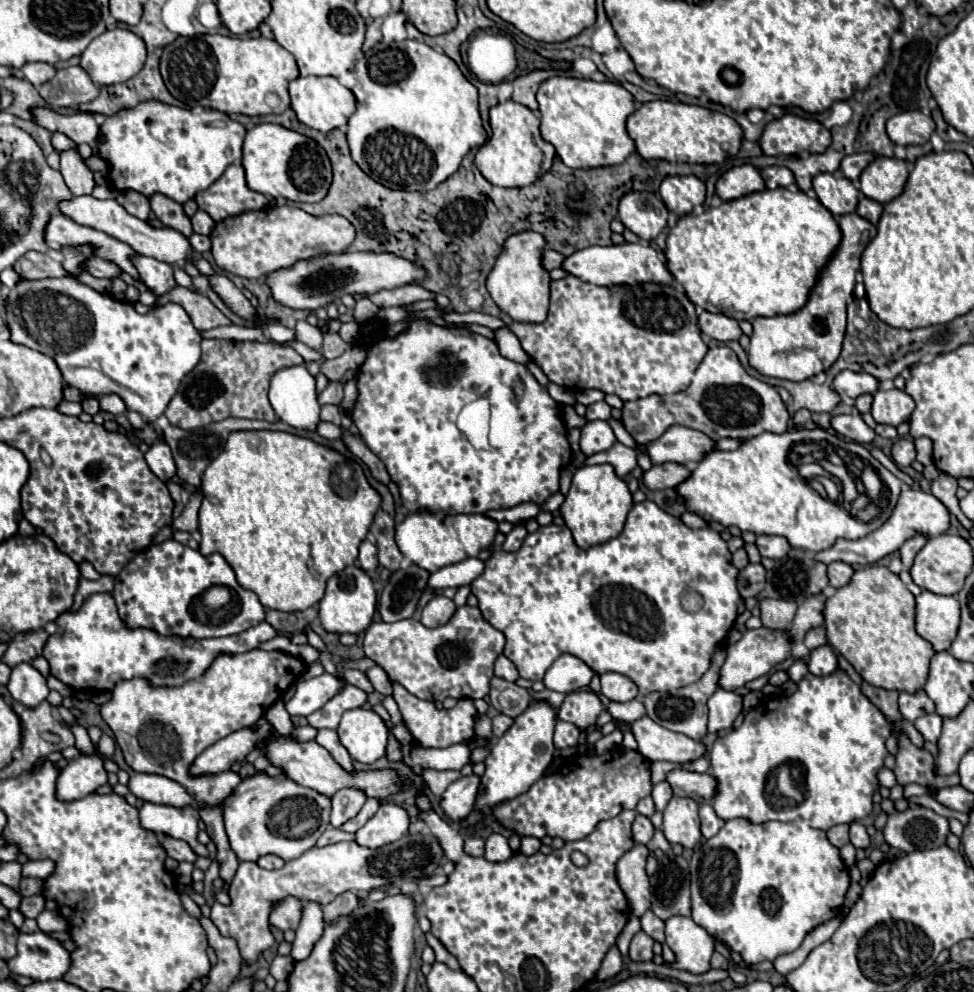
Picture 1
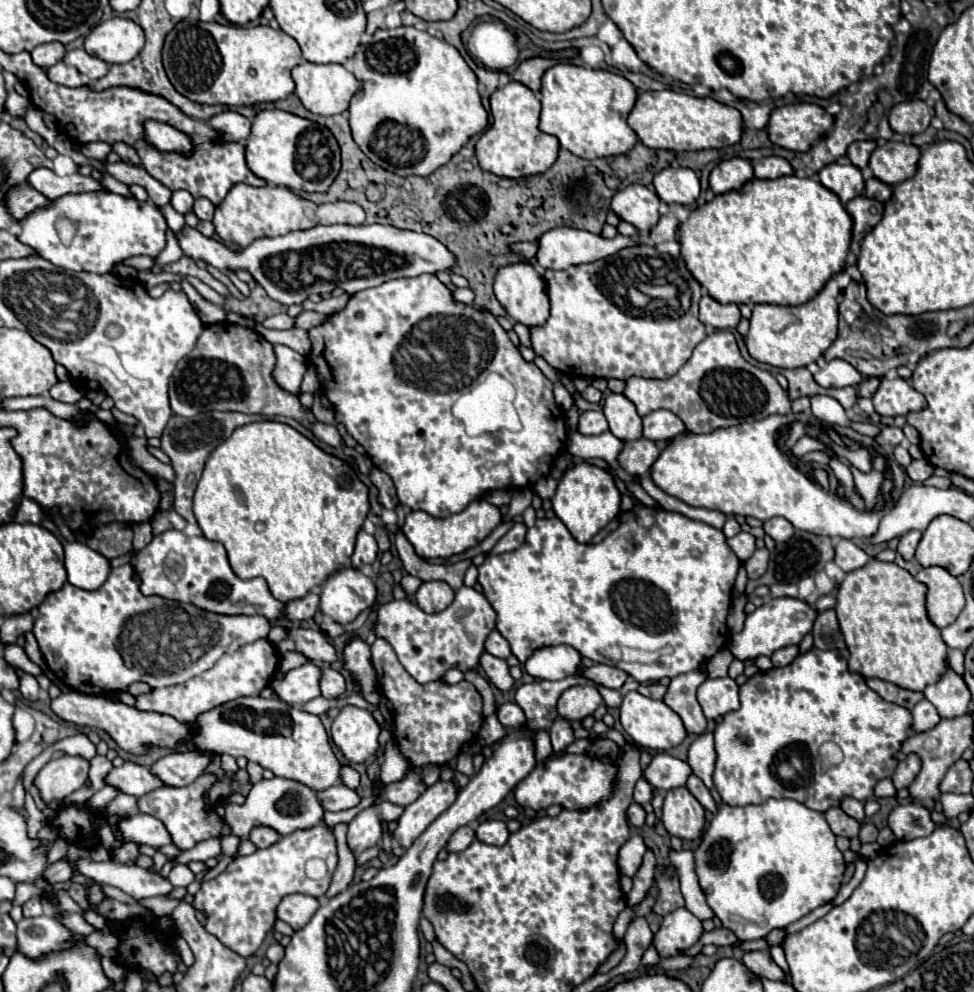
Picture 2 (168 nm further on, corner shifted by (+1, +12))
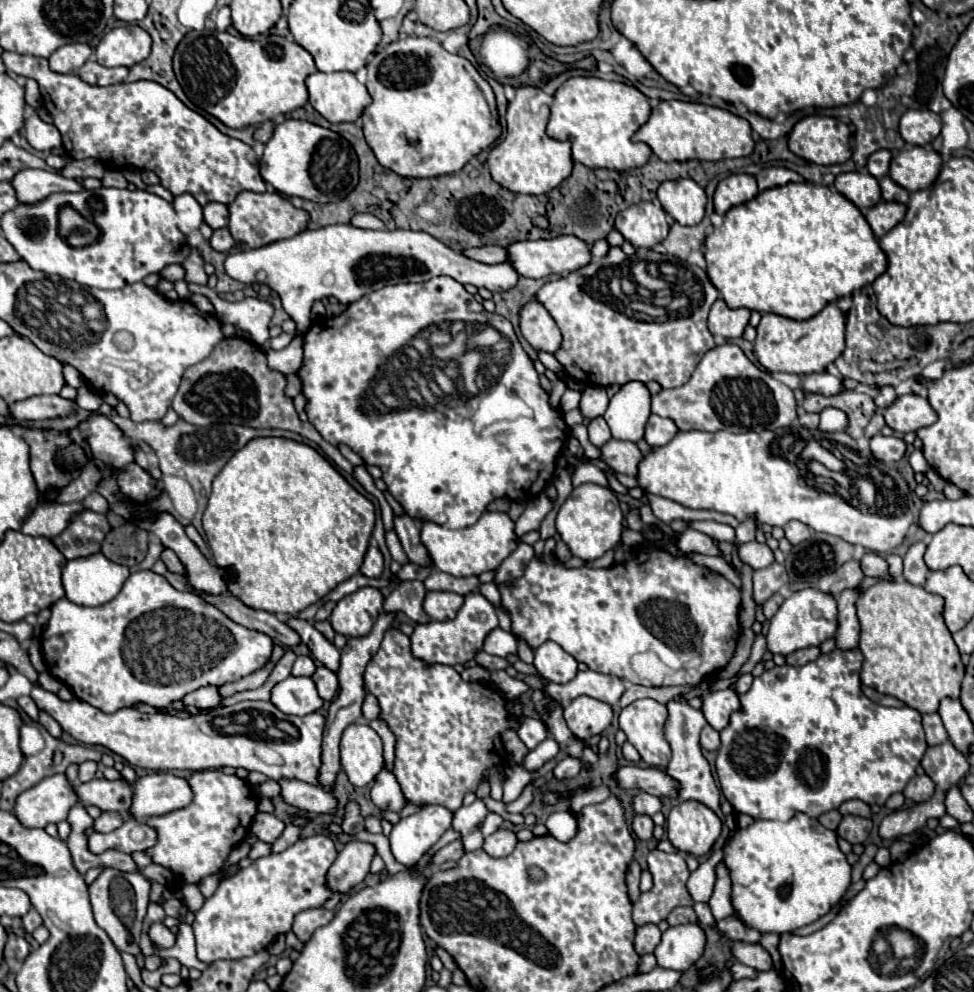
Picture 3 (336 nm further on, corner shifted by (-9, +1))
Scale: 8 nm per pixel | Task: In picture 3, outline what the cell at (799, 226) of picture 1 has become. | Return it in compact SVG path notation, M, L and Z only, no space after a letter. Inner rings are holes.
M809 181L787 183L761 191L755 199L735 205L727 211L721 227L705 237L705 261L709 281L717 287L731 309L747 307L759 313L777 313L789 319L811 319L827 303L837 301L867 283L873 283L885 269L883 255L863 213L831 187Z

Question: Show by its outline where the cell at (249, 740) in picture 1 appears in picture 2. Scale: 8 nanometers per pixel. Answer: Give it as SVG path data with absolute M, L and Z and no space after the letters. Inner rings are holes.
M197 750L171 752L159 758L149 770L163 782L163 786L181 788L189 786L197 776L205 772L209 758L211 758L209 752L197 752Z

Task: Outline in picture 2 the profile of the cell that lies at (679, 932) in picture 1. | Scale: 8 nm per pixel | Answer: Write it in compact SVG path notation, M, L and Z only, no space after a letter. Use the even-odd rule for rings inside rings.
M677 908L663 918L659 932L653 936L653 946L659 958L669 958L691 948L701 934L701 920L687 908Z

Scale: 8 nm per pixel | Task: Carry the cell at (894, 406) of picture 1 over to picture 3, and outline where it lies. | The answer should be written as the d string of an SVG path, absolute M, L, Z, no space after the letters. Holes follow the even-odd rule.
M909 393L903 397L897 397L893 401L893 405L889 405L885 411L885 423L901 433L909 433L909 431L917 431L921 427L927 427L931 423L935 423L937 413L935 409L929 405L927 399Z

